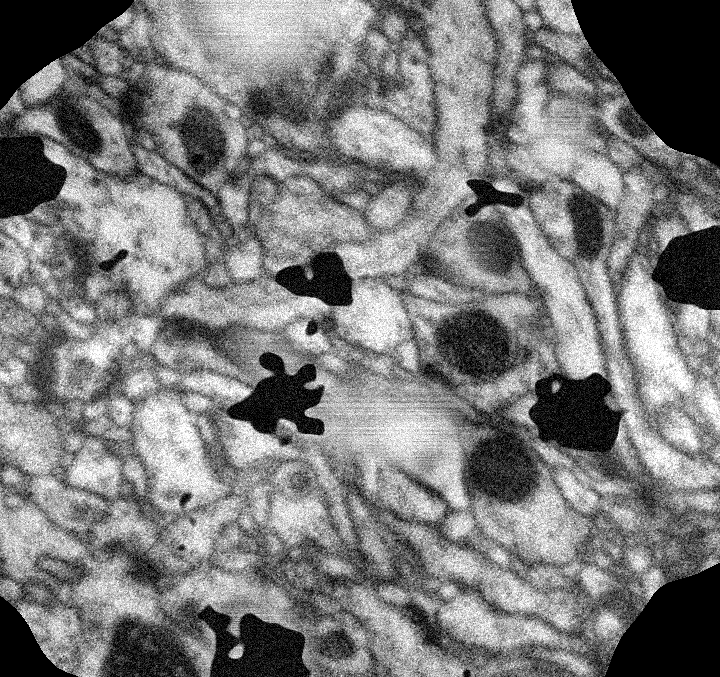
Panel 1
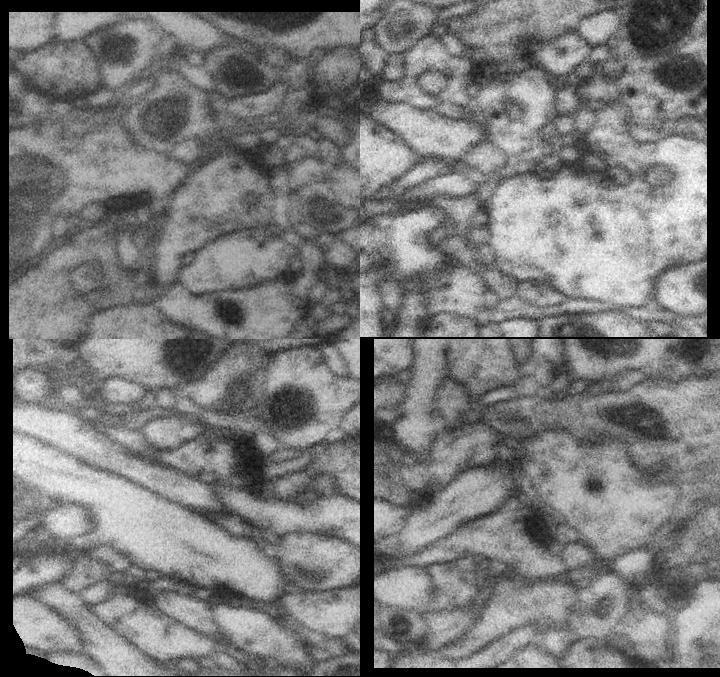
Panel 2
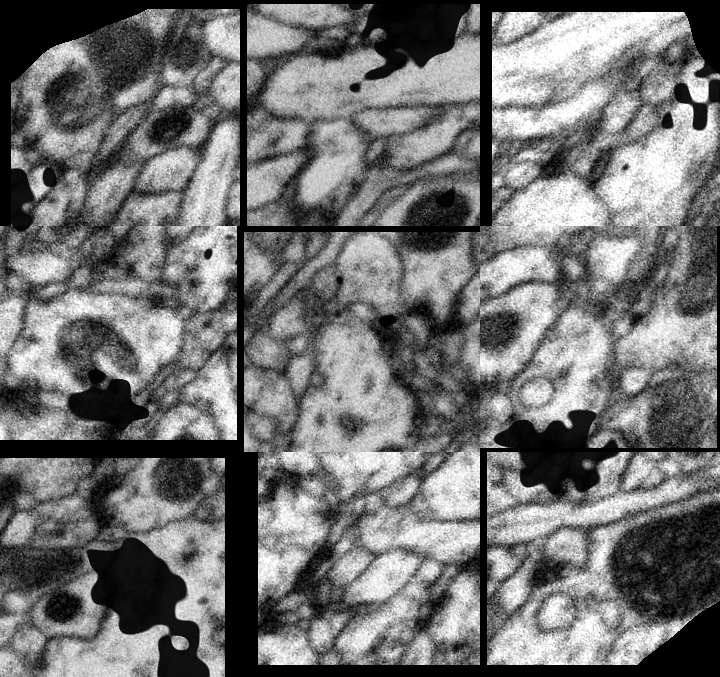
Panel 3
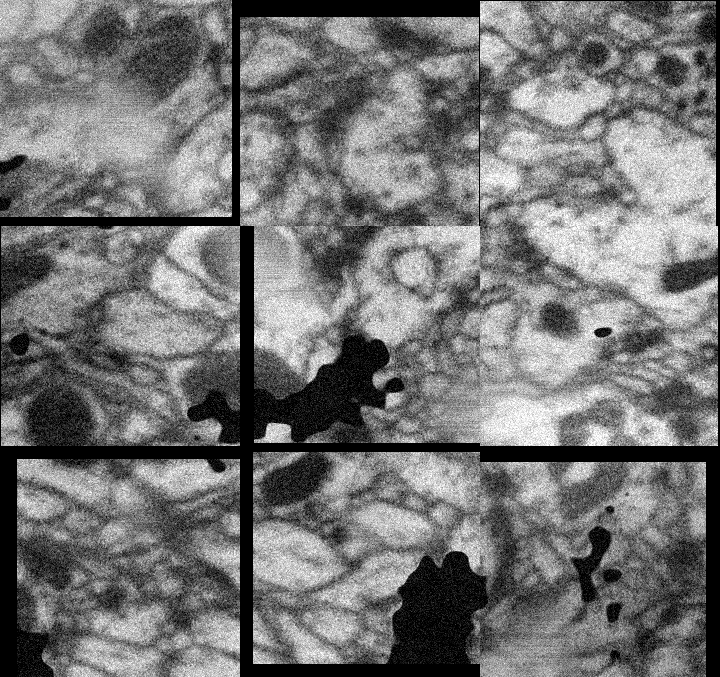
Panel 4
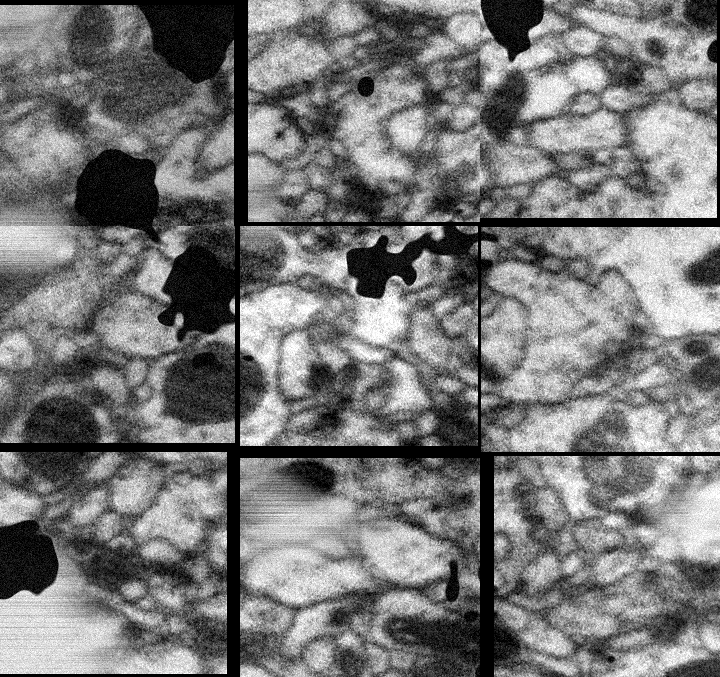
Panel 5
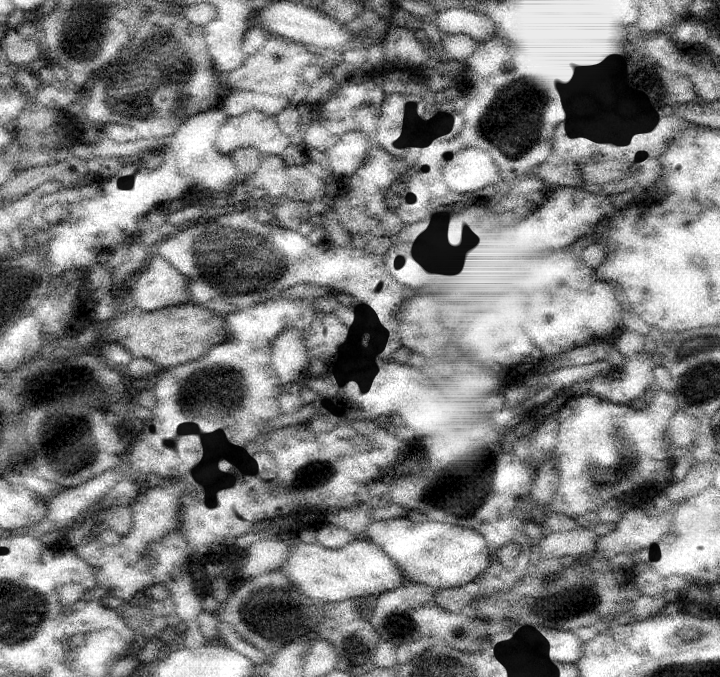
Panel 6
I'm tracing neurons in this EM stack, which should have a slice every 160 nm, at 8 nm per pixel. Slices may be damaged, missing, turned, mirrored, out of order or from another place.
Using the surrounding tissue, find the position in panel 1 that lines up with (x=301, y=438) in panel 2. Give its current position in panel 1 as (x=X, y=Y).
(x=489, y=317)

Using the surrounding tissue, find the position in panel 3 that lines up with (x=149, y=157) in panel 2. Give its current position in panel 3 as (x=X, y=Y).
(x=652, y=361)

